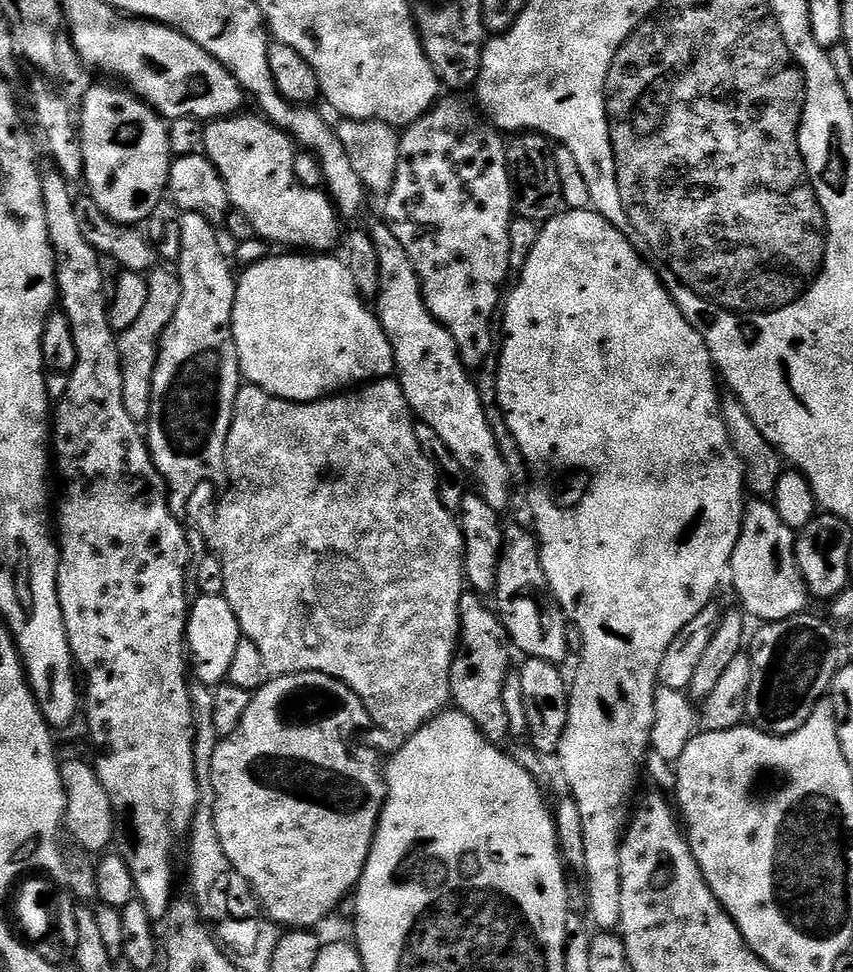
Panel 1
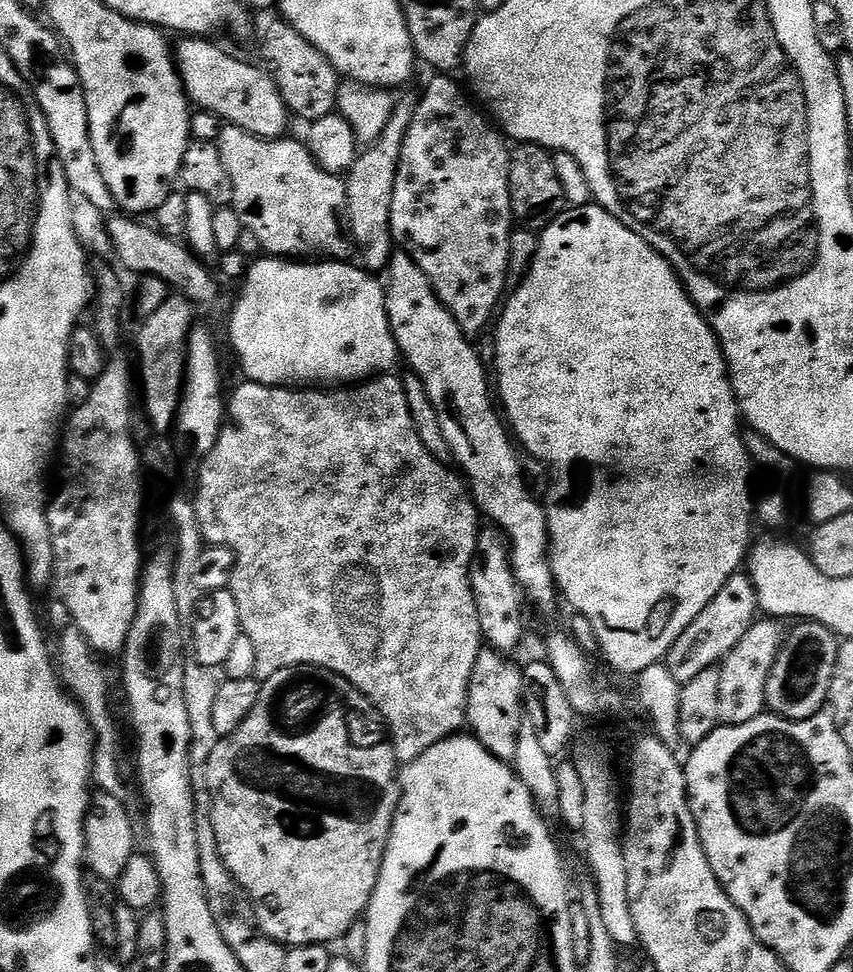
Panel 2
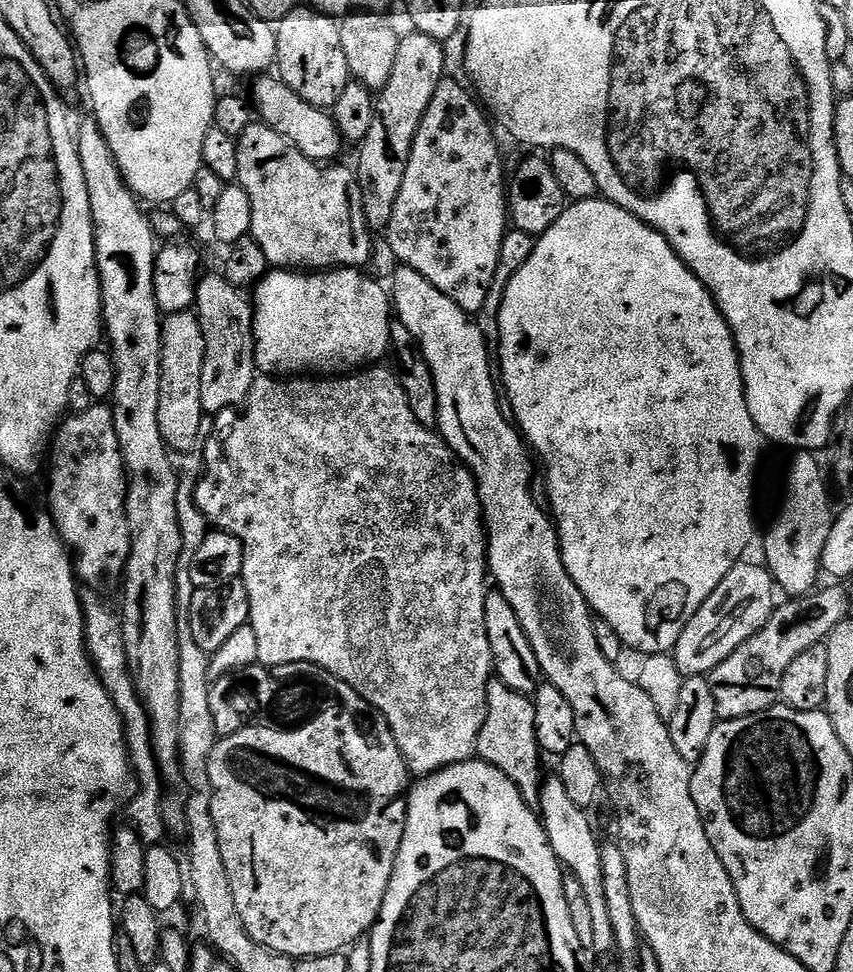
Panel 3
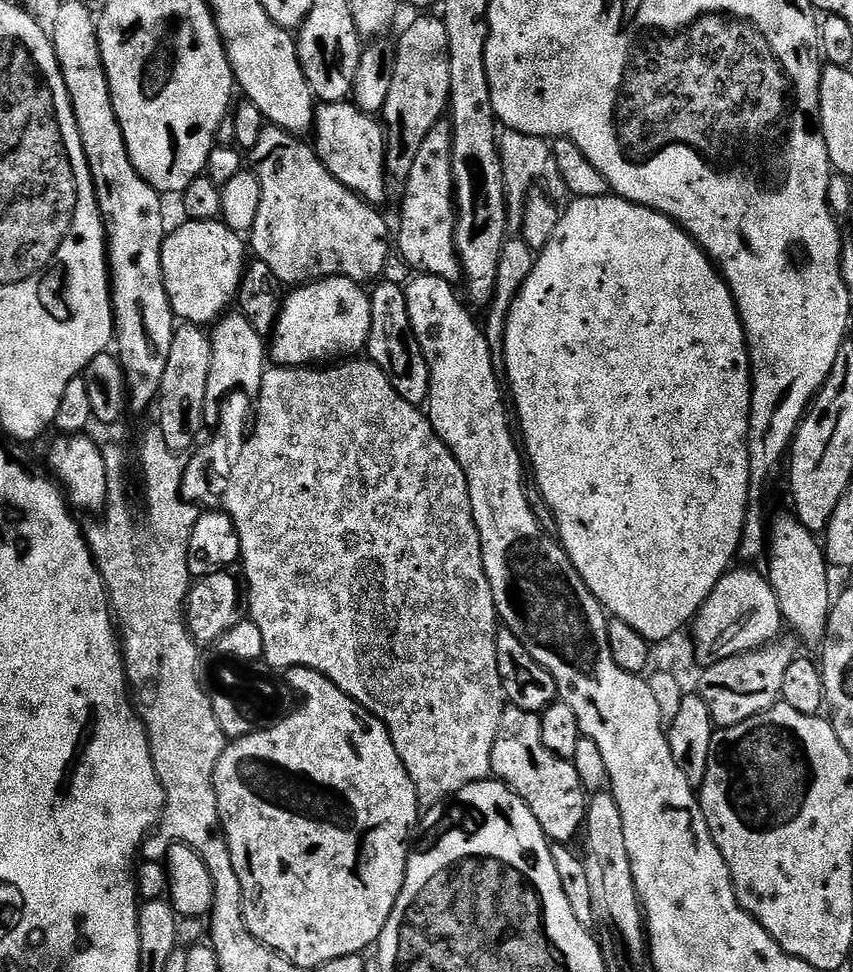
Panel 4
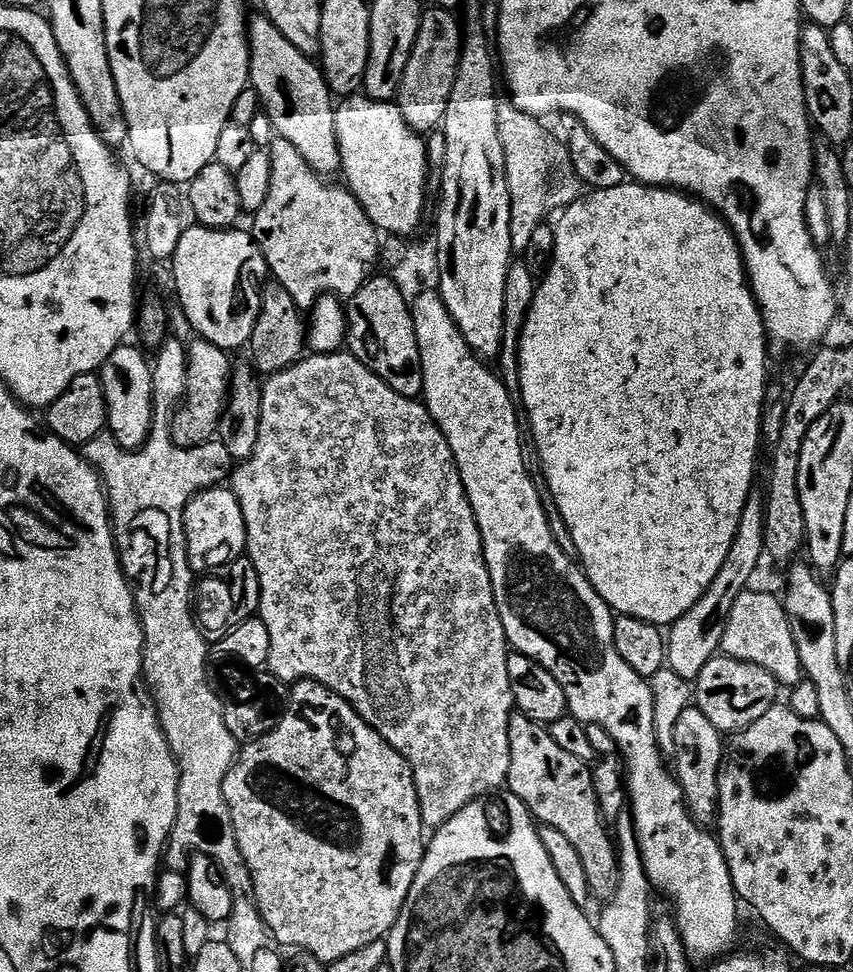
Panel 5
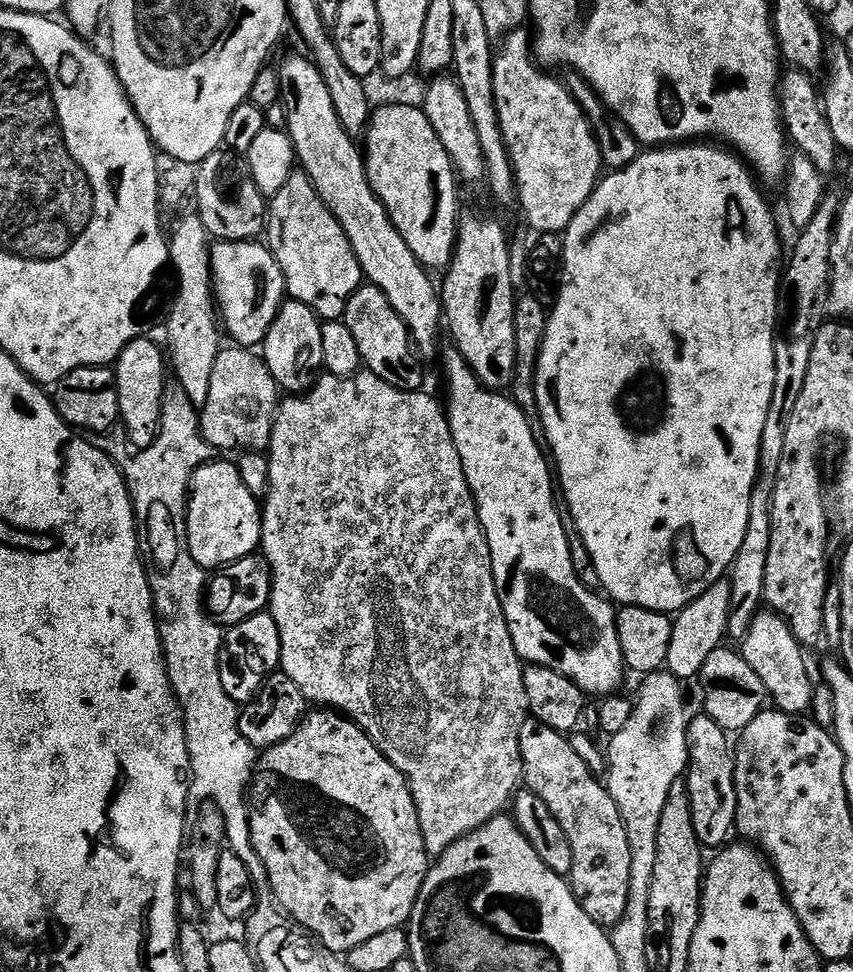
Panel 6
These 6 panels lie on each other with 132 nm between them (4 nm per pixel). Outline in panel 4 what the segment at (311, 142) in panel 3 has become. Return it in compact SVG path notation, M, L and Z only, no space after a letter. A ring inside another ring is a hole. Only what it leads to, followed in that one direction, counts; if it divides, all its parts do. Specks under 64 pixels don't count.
M351 102L342 104L321 103L316 108L314 121L314 147L318 158L351 192L357 192L361 198L373 206L388 196L390 177L384 166L384 126L375 115L356 107Z

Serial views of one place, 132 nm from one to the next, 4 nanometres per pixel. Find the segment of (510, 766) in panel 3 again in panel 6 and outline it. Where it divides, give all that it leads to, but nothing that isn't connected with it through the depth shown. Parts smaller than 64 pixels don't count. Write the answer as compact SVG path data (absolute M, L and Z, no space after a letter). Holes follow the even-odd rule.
M529 719L522 726L520 735L520 761L524 767L523 783L527 791L533 792L550 806L550 814L558 818L558 826L566 830L566 838L570 842L570 850L574 854L570 887L578 906L586 910L586 918L590 918L600 928L611 930L623 918L626 902L630 894L630 844L626 838L626 830L622 818L618 814L618 805L610 798L607 787L598 781L597 773L592 772L578 758L567 735L542 722Z

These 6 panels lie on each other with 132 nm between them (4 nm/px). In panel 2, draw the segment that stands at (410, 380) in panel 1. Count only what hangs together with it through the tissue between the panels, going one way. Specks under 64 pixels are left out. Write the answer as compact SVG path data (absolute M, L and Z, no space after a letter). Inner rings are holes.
M402 250L393 251L392 260L386 269L387 276L386 306L399 355L403 363L405 360L412 367L409 368L411 375L417 376L422 386L426 386L426 394L430 394L430 402L434 402L434 410L438 410L438 418L442 422L442 434L446 434L446 442L452 448L455 463L457 465L460 463L459 471L466 477L466 483L473 500L476 501L477 509L485 517L488 515L492 519L489 521L500 530L505 541L510 545L512 572L516 576L516 582L520 585L523 595L531 603L533 600L542 611L548 612L552 608L552 603L558 600L556 579L552 576L550 563L548 513L545 512L543 503L532 494L524 481L521 453L505 421L499 418L492 409L492 401L487 394L486 366L480 361L479 354L472 349L473 341L465 336L456 319L444 308L444 303L436 297L436 292L430 286L426 274L422 274L420 267Z

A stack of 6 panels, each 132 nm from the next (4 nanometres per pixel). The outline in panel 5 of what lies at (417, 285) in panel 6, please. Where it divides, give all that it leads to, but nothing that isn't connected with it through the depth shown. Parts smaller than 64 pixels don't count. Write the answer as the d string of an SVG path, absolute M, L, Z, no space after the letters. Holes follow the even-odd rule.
M263 14L253 15L248 25L251 87L260 96L263 111L274 122L279 139L294 142L298 154L325 178L341 171L340 146L336 133L334 96L324 81L324 73L309 57L304 56Z

